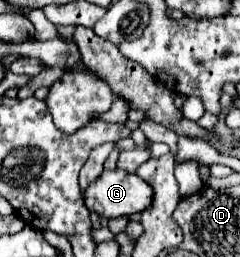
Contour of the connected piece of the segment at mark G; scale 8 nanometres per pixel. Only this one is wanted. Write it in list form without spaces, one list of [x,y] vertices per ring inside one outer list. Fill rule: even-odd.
[[[121,169],[103,171],[103,175],[87,187],[85,205],[89,211],[107,219],[129,217],[153,205],[153,189],[135,173]]]

